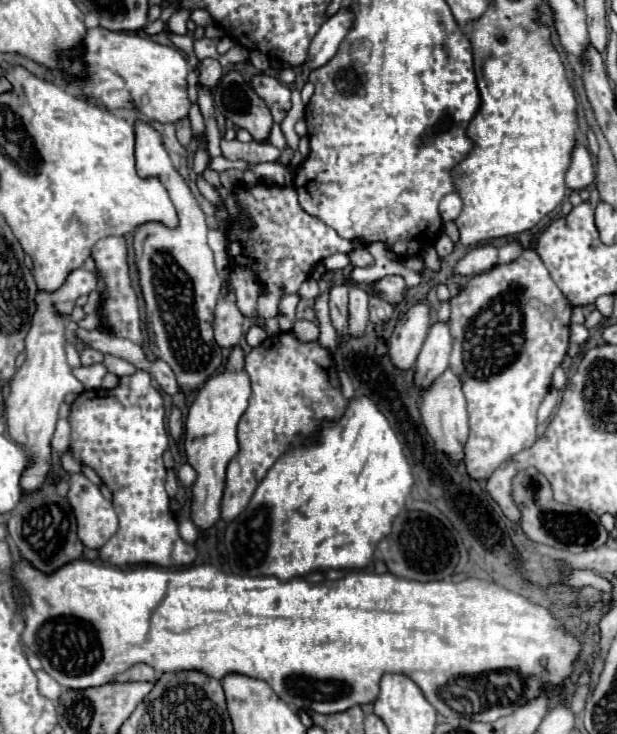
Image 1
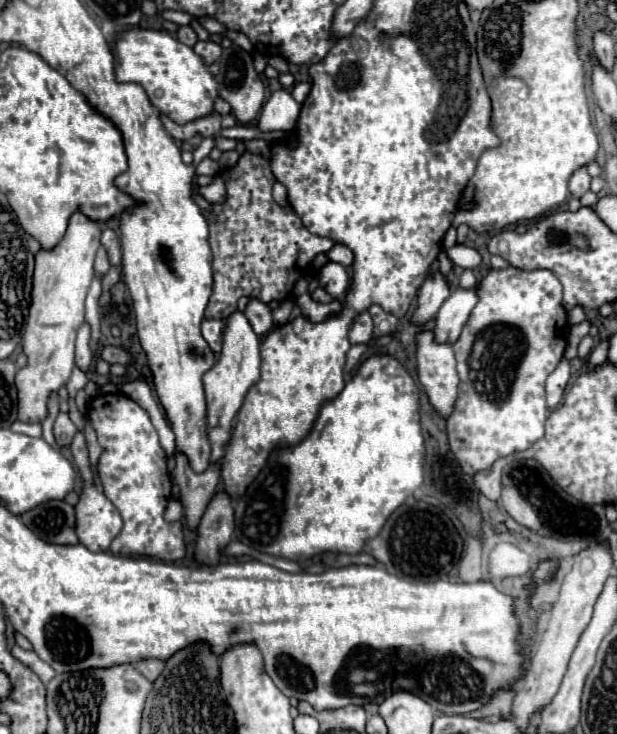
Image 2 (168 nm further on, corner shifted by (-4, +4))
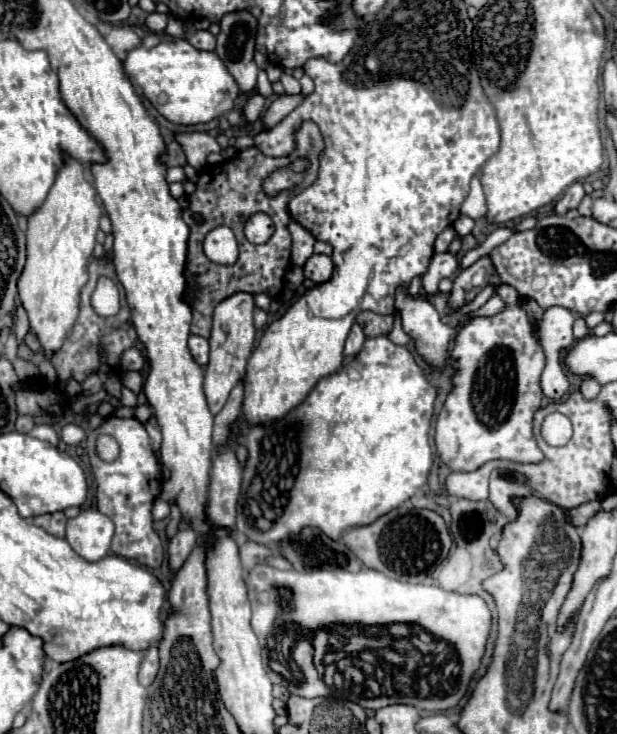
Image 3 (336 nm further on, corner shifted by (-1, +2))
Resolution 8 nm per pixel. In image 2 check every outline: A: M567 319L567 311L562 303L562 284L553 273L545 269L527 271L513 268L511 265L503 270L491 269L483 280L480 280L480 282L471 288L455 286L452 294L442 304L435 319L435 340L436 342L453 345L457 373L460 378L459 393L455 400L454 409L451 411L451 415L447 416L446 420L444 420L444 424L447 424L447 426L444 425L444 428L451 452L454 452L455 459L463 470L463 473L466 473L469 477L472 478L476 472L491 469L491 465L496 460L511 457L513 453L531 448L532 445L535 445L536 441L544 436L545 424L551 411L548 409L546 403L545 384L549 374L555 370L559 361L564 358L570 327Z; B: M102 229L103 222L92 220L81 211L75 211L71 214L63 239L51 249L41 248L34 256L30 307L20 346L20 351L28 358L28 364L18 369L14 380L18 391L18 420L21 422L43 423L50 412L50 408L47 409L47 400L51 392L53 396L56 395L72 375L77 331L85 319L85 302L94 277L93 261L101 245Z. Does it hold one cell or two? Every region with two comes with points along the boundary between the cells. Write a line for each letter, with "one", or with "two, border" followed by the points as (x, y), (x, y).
A: two, border (477, 284), (478, 300), (470, 311), (460, 334), (453, 344)
B: one

